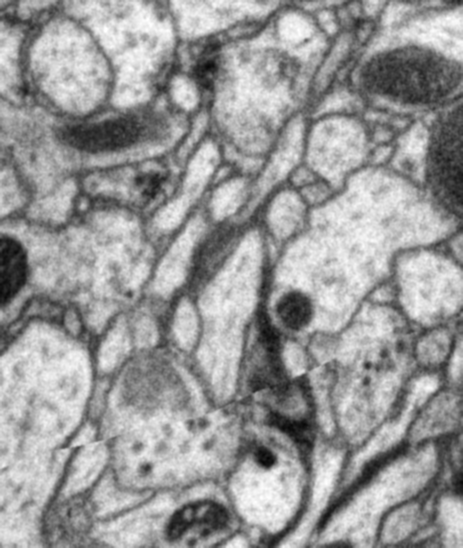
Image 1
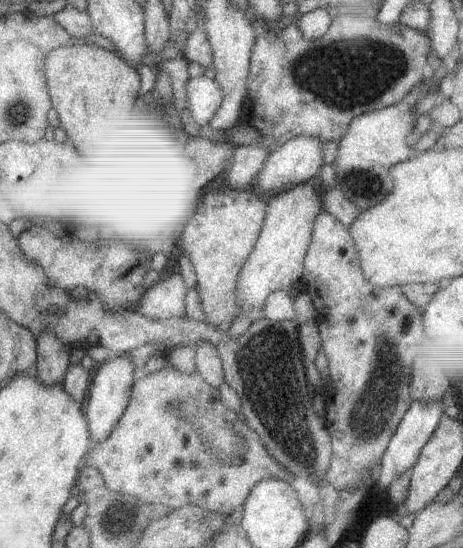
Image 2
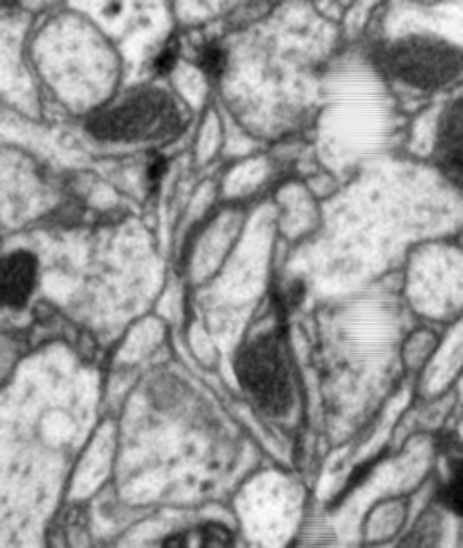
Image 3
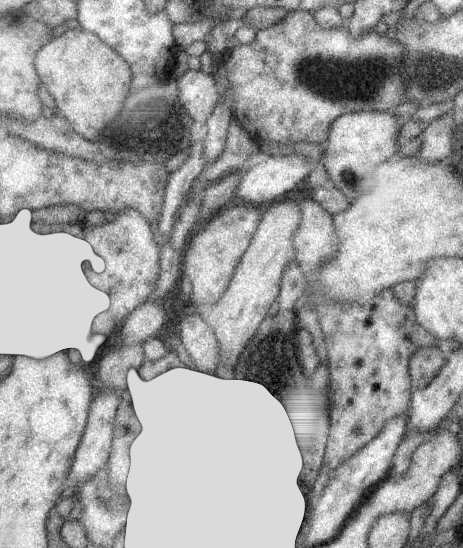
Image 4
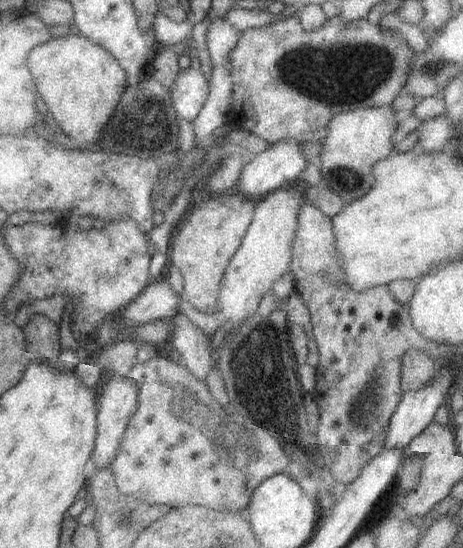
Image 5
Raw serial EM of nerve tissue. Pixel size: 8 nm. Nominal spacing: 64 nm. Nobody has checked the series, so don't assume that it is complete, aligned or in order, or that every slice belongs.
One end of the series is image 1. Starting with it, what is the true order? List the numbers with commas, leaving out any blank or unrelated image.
1, 3, 4, 5, 2

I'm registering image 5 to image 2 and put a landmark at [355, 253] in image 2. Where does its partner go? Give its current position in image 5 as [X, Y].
[345, 250]

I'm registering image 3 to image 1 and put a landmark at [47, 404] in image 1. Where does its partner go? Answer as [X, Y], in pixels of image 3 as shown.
[61, 411]

